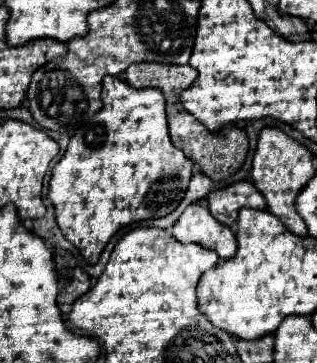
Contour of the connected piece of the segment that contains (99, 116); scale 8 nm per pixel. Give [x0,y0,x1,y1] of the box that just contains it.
[48,76,194,264]

